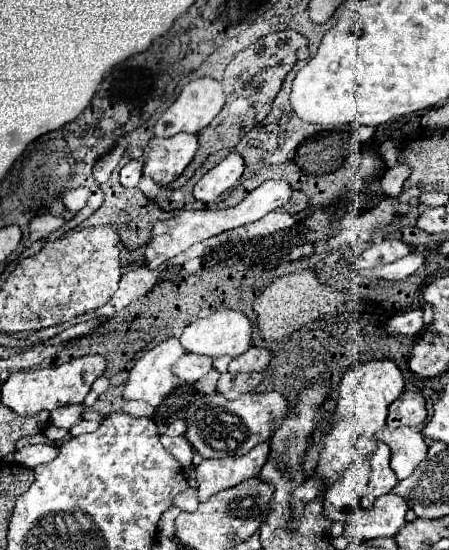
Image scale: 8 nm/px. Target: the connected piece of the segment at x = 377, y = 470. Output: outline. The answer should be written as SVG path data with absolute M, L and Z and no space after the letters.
M385 443L377 445L377 449L369 461L371 461L371 477L369 477L367 493L361 499L361 505L365 509L371 509L373 501L379 495L391 493L391 489L397 485L397 475L389 467L389 447Z

